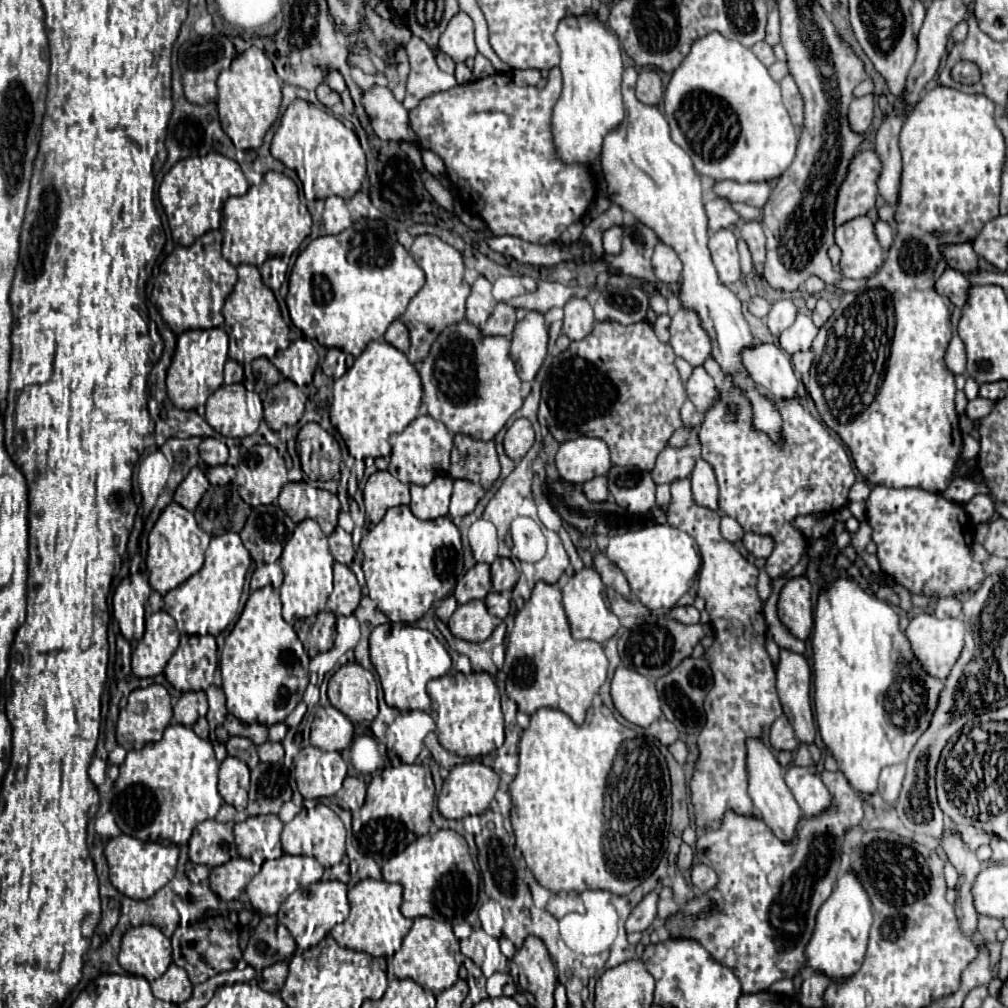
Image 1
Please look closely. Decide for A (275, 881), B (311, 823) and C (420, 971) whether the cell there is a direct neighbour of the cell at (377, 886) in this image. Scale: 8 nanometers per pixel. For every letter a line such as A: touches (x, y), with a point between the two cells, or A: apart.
A: apart
B: apart
C: touches (402, 941)

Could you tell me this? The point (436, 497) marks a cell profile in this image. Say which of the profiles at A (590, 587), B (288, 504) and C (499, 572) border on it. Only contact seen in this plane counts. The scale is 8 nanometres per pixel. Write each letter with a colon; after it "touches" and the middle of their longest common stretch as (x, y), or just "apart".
A: apart
B: apart
C: apart

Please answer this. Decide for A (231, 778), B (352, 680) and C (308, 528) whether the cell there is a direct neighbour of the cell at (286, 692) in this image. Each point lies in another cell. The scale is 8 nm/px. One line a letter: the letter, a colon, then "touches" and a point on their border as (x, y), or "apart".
A: apart
B: apart
C: touches (279, 594)

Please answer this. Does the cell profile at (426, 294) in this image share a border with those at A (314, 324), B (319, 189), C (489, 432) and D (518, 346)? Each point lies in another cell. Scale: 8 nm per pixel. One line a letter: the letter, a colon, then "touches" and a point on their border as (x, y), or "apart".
A: touches (422, 285)
B: apart
C: touches (438, 336)
D: apart

